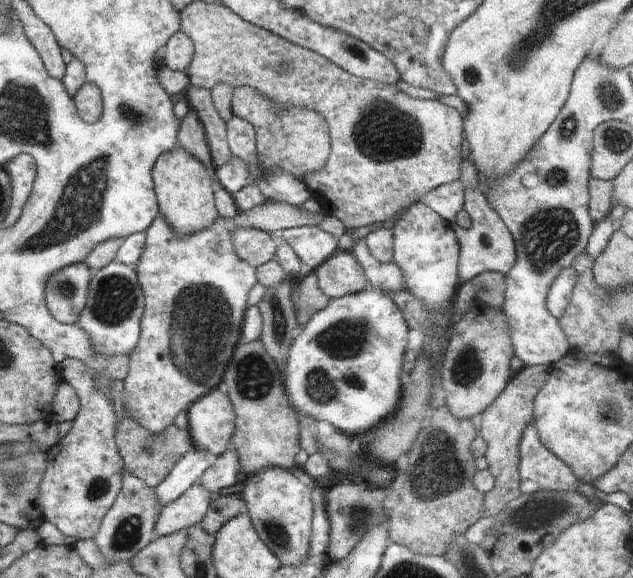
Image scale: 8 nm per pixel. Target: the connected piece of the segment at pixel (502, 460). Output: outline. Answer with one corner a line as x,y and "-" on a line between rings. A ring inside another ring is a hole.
525,365
515,376
507,382
507,386
497,401
483,414
481,422
477,425
478,434
487,444
485,460
488,463
488,470
494,478
495,487
487,492
483,500
483,516
494,516
503,512
507,504
522,495
520,490
520,451
521,436
527,428
527,424
534,420
533,400
543,388
549,377
549,367

